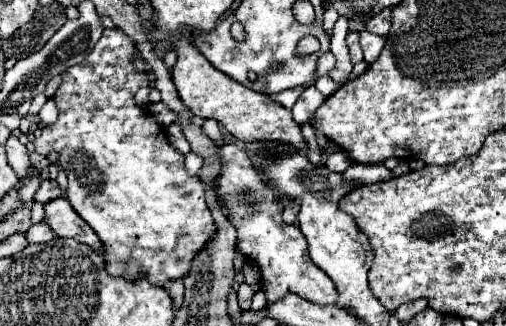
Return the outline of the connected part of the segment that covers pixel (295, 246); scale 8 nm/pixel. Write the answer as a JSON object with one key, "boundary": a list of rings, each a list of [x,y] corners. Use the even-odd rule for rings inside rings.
{"boundary":[[[224,144],[220,148],[220,156],[222,172],[218,178],[218,198],[228,220],[238,232],[238,250],[260,268],[262,288],[268,302],[276,302],[288,292],[294,292],[314,304],[336,304],[338,290],[332,280],[310,262],[306,254],[306,238],[302,238],[302,232],[296,226],[282,222],[284,206],[278,190],[264,184],[248,154],[236,144]]]}

